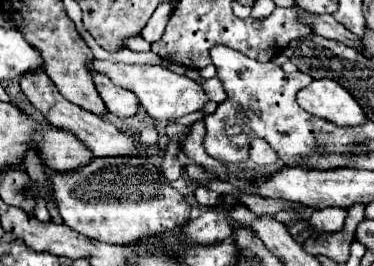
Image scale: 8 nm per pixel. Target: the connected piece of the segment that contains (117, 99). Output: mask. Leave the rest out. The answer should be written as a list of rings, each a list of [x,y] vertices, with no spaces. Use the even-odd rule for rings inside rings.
[[[92,62],[88,66],[88,70],[92,74],[92,80],[94,80],[94,84],[98,88],[98,94],[104,100],[108,112],[112,112],[114,116],[120,116],[120,118],[128,118],[128,116],[136,114],[138,98],[130,90],[124,90],[124,88],[114,86],[108,76],[92,70]]]

